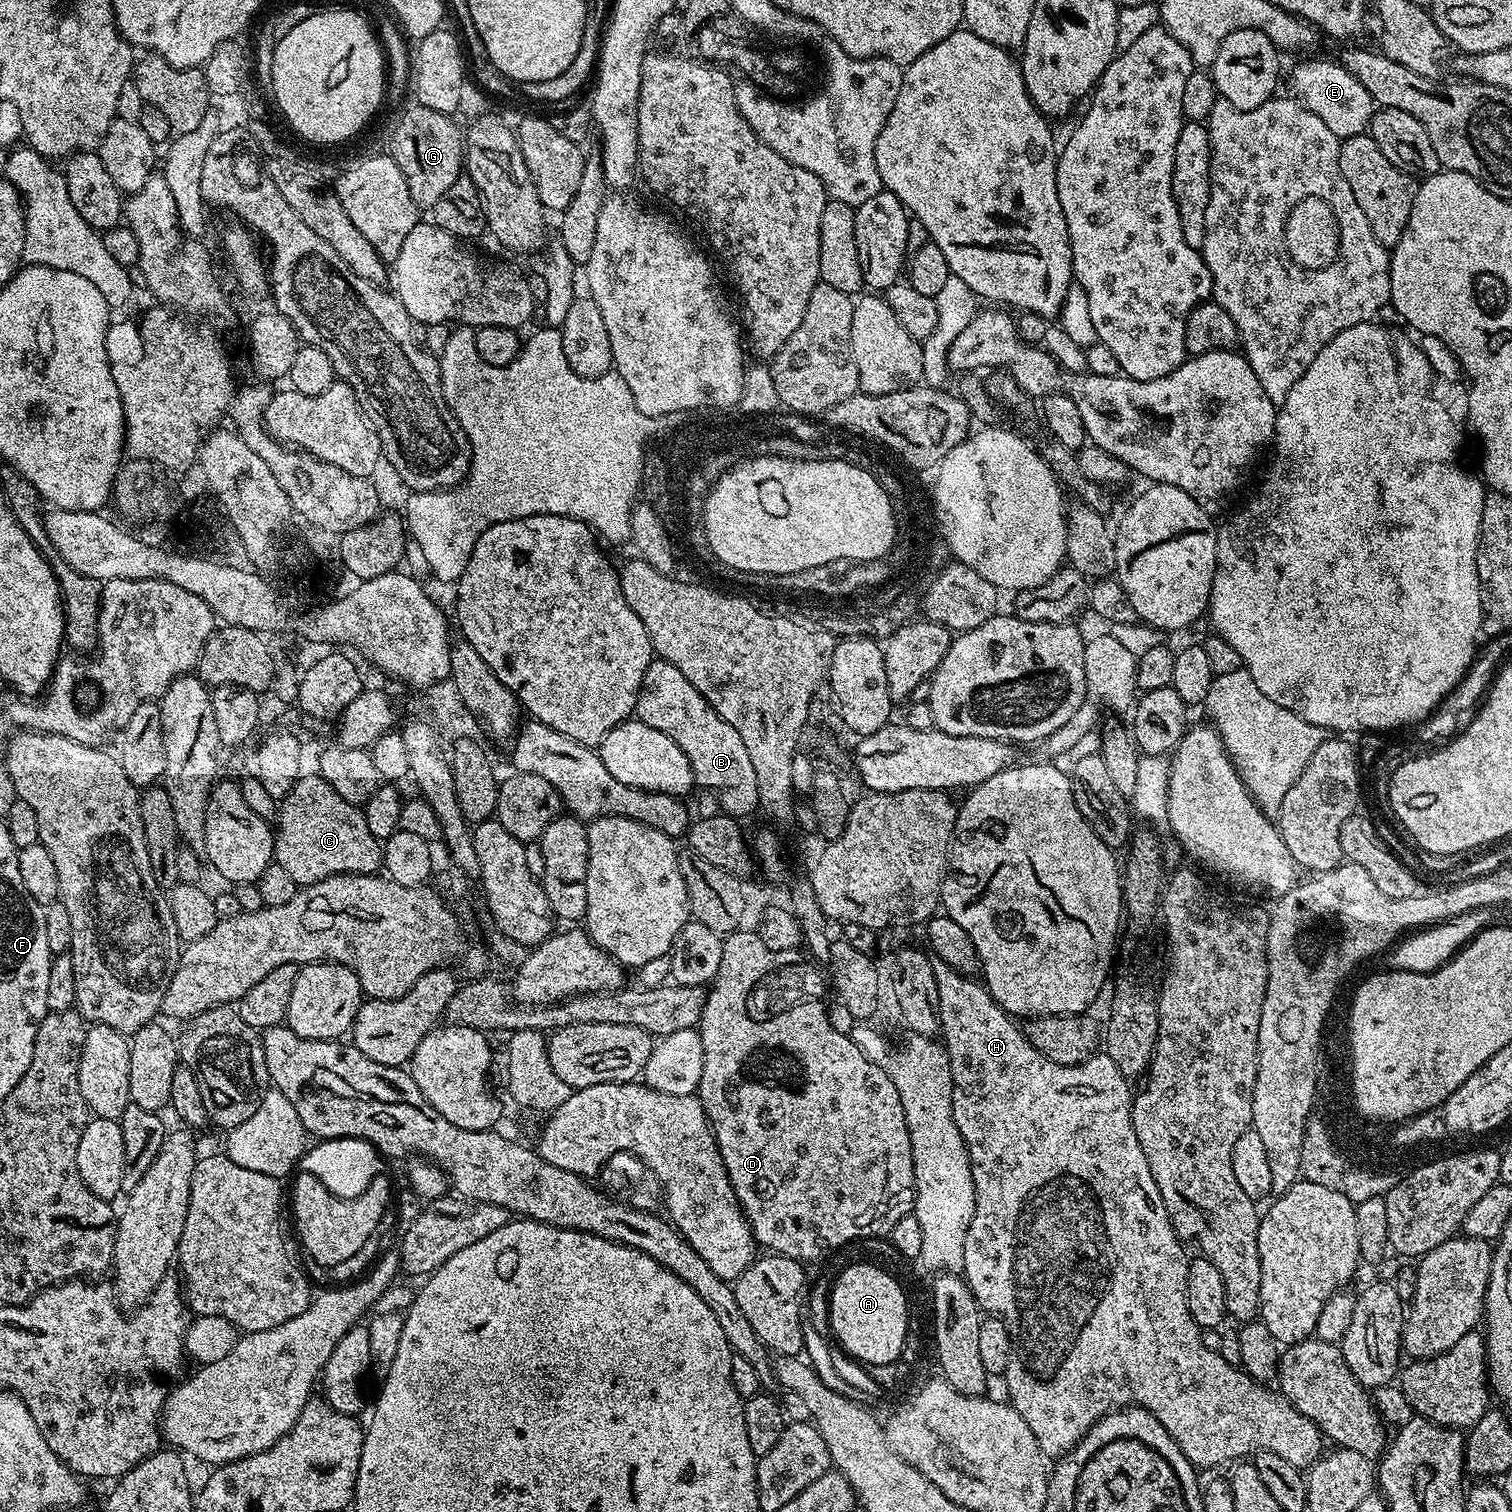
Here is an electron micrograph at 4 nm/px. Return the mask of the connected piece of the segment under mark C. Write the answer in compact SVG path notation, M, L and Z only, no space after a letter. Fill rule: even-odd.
M318 774L301 775L279 801L274 821L274 863L282 866L297 886L316 884L331 876L370 876L379 873L384 859L381 841L370 834L363 811L346 802L330 782Z

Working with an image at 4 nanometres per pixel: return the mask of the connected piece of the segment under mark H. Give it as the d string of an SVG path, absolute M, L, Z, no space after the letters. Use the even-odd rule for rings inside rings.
M940 962L936 964L936 981L942 1016L946 1021L942 1028L942 1043L948 1051L952 1075L952 1117L968 1151L976 1195L974 1218L964 1243L962 1275L981 1309L1003 1320L1010 1330L1012 1357L1002 1377L1003 1383L1008 1383L1007 1399L1012 1408L1022 1414L1026 1426L1030 1426L1030 1434L1038 1438L1038 1446L1044 1451L1045 1457L1059 1458L1071 1452L1072 1447L1088 1433L1088 1429L1093 1428L1117 1406L1135 1406L1145 1408L1154 1414L1154 1418L1158 1418L1158 1422L1162 1422L1170 1438L1178 1442L1182 1454L1186 1454L1188 1461L1197 1469L1216 1468L1227 1460L1239 1461L1247 1457L1244 1456L1247 1452L1273 1452L1278 1454L1278 1458L1286 1458L1290 1466L1301 1470L1310 1469L1325 1451L1320 1429L1314 1422L1310 1422L1310 1418L1306 1418L1306 1414L1298 1414L1296 1407L1279 1391L1272 1389L1271 1392L1267 1383L1249 1376L1243 1367L1226 1362L1219 1351L1207 1349L1202 1342L1202 1329L1196 1325L1194 1318L1190 1318L1190 1306L1186 1306L1186 1274L1190 1256L1184 1253L1180 1245L1183 1244L1181 1237L1177 1236L1166 1214L1158 1182L1154 1182L1154 1174L1150 1174L1150 1166L1146 1162L1146 1154L1142 1154L1138 1134L1134 1134L1134 1092L1128 1089L1129 1077L1124 1076L1118 1066L1114 1066L1107 1054L1097 1054L1080 1064L1050 1062L1050 1058L1042 1056L1038 1050L1034 1050L1034 1046L1030 1046L1021 1025L997 1006L979 979L964 976L950 965Z

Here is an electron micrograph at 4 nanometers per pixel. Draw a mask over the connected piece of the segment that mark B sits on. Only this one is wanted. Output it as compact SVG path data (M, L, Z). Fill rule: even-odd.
M659 658L653 659L644 675L634 716L646 726L662 730L666 738L678 742L692 767L693 781L699 787L701 784L709 788L727 815L741 818L759 809L758 774L754 774L750 753L746 751L742 737L730 722L720 717L710 702L706 702L706 698L702 698L702 694L698 694L698 690L694 690L694 686L690 686L690 678L686 678L678 666Z

